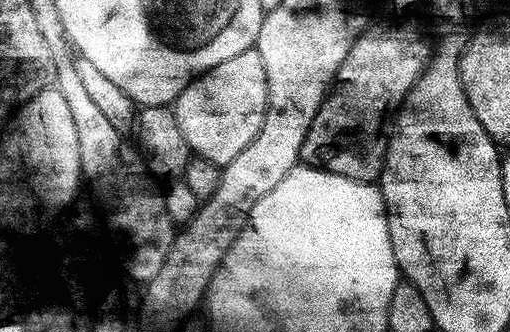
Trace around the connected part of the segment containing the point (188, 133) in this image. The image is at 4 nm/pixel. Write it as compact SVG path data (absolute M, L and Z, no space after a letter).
M253 48L245 51L245 55L237 55L237 59L229 59L229 63L221 63L221 67L213 67L213 71L195 78L175 101L173 110L192 154L222 167L233 163L233 159L237 159L237 155L241 155L241 151L245 151L245 147L249 147L249 143L257 139L265 123L268 103L269 83L265 79L265 63L261 63L258 48Z

